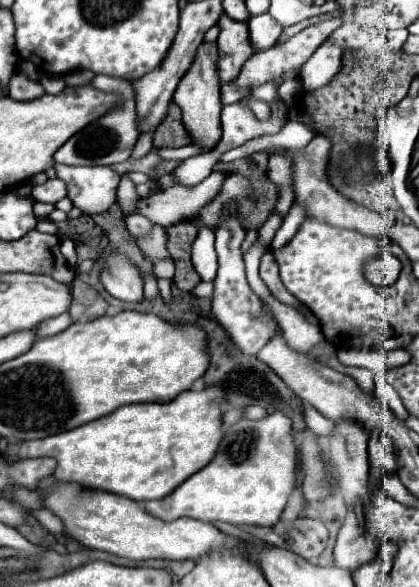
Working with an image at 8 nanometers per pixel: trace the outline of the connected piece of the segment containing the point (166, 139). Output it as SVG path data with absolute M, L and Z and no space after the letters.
M170 103L168 115L160 123L160 127L154 131L154 143L156 147L184 147L190 145L190 139L186 139L186 131L182 131L180 111L176 103Z

